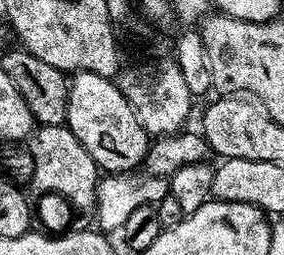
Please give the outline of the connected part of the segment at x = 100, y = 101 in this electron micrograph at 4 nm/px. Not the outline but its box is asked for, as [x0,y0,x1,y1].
[68,73,150,174]

